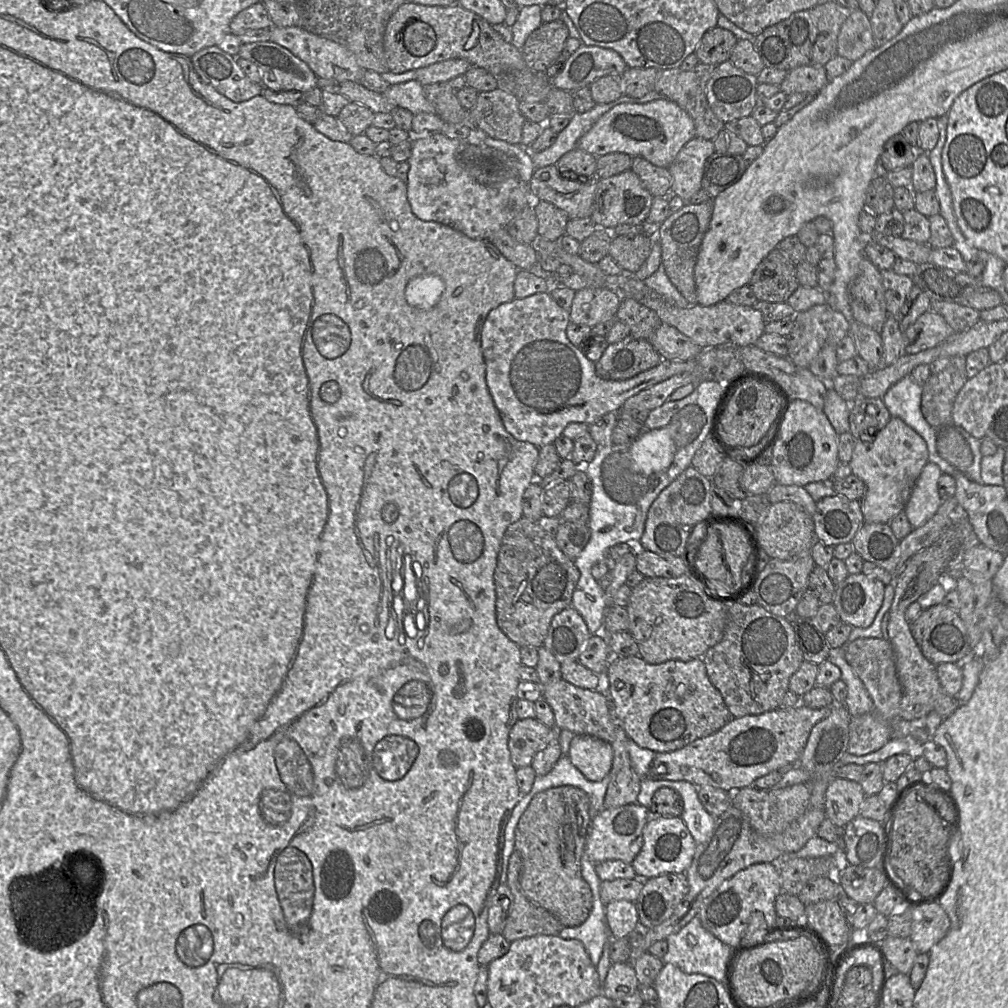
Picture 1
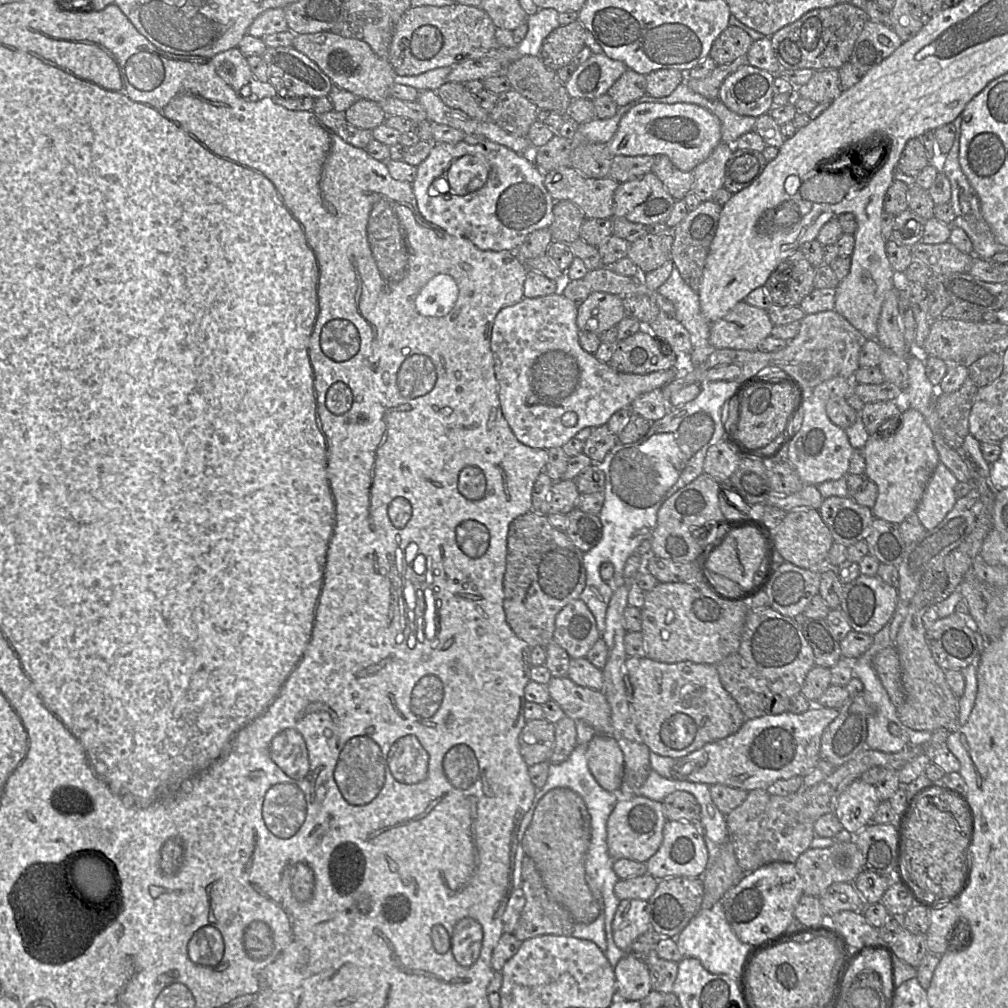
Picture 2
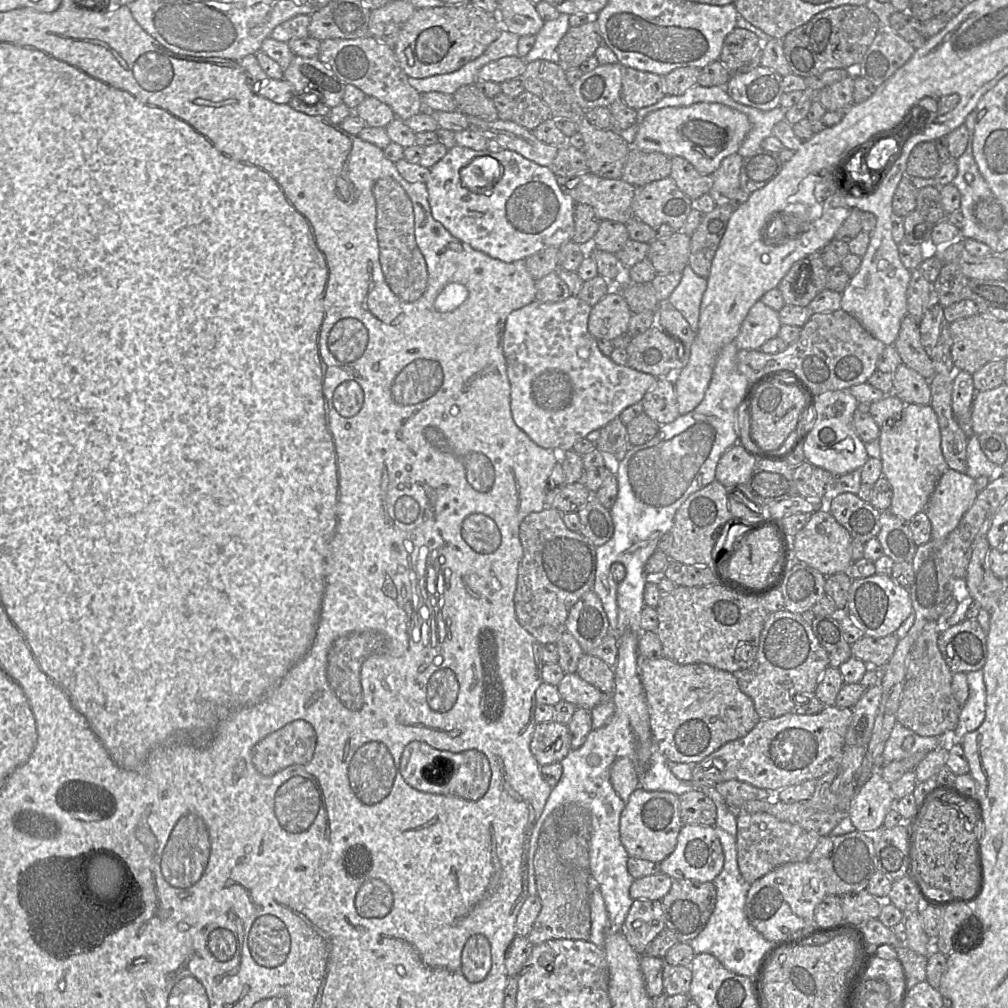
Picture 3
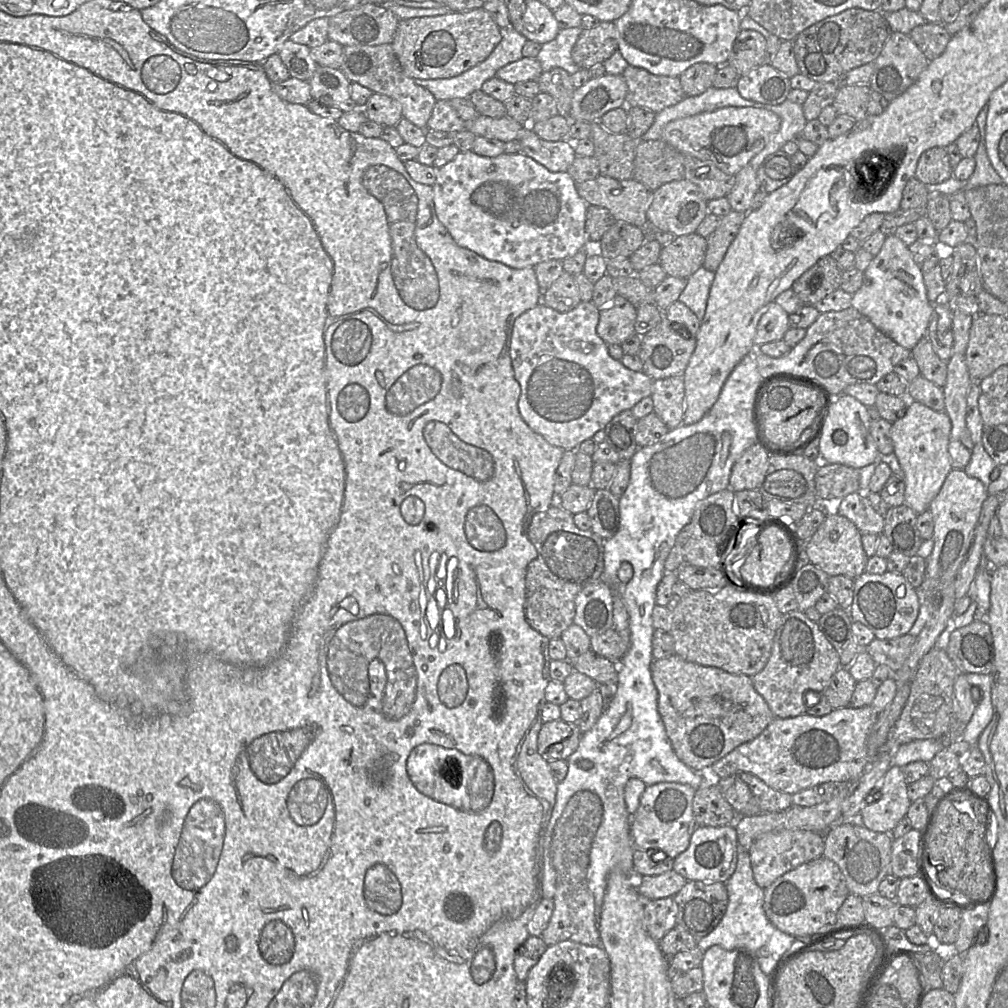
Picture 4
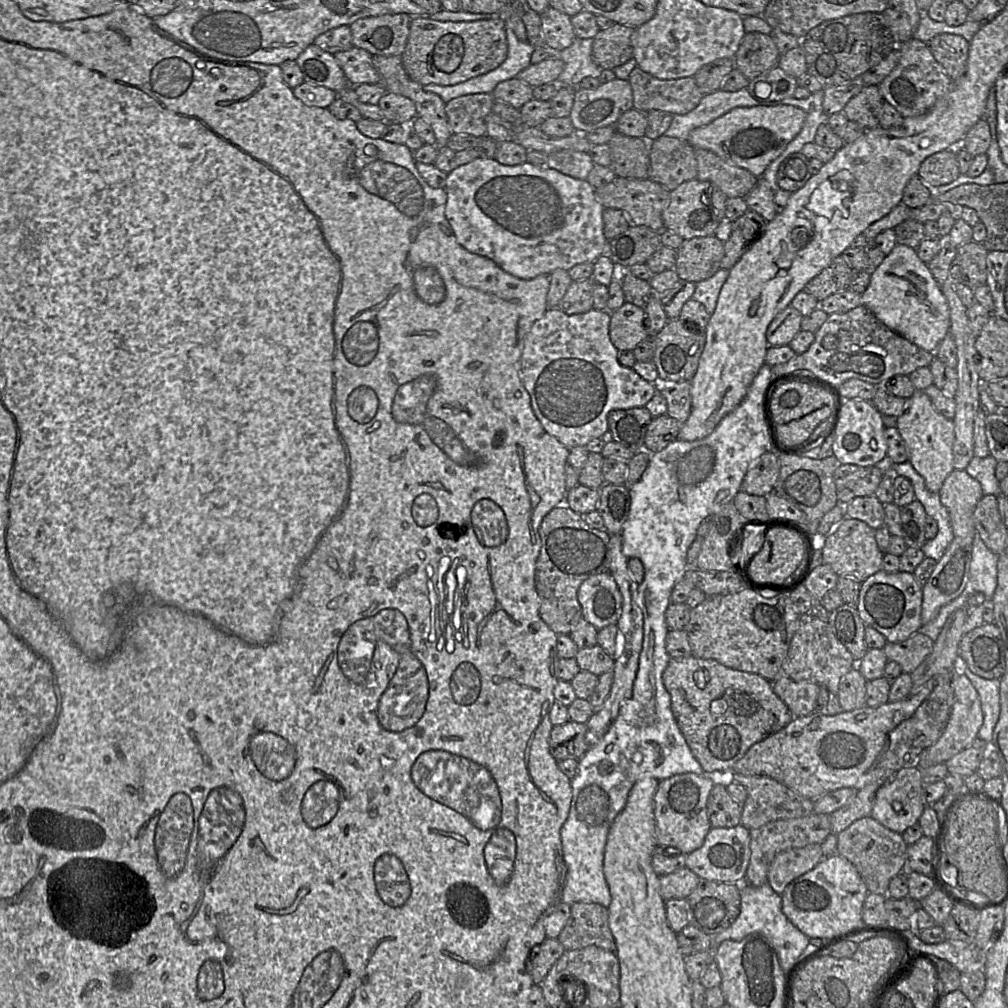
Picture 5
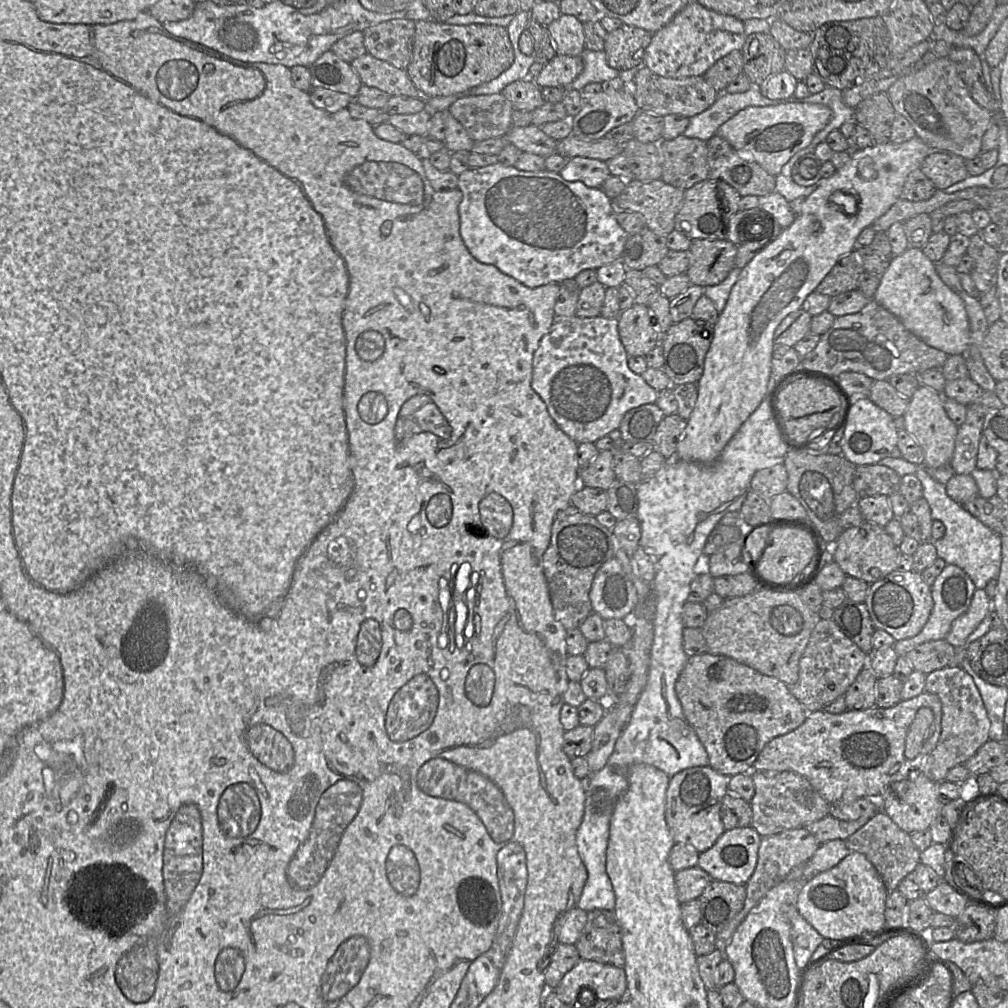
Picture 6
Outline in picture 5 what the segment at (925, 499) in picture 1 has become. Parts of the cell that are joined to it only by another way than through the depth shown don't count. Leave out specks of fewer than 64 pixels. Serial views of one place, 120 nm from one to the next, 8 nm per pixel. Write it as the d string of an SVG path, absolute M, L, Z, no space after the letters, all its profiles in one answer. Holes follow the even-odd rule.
M953 470L946 477L939 490L940 502L946 507L949 513L953 539L944 555L937 561L929 579L922 586L922 625L931 621L943 605L957 598L964 591L969 581L970 553L976 534L973 511L982 496L983 493L980 483L972 478L965 470Z

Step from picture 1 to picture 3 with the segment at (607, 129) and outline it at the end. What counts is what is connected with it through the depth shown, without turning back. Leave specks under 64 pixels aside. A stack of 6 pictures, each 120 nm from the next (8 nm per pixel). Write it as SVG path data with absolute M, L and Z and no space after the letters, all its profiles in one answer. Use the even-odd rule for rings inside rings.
M696 103L683 107L665 107L649 113L639 125L631 148L683 157L703 175L715 172L722 160L738 152L751 128L742 112L720 103Z

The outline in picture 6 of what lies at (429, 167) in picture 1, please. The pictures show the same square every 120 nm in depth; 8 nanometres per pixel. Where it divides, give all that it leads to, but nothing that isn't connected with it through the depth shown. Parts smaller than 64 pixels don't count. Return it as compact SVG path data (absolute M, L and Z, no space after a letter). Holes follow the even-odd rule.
M498 162L485 167L468 169L458 175L458 189L463 194L458 208L460 234L470 254L479 262L494 265L501 272L515 278L529 288L536 288L549 283L561 283L568 279L574 279L583 270L597 270L604 265L620 260L629 236L618 224L615 217L616 208L601 188L587 187L581 181L567 181L559 173L548 170L523 171L514 166L504 166Z

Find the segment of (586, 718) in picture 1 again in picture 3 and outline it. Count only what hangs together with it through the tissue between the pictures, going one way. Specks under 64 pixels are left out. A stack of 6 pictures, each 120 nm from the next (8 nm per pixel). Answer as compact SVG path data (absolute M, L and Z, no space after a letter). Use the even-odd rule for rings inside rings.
M577 673L565 674L556 687L561 699L571 703L576 708L591 710L608 697L581 679Z

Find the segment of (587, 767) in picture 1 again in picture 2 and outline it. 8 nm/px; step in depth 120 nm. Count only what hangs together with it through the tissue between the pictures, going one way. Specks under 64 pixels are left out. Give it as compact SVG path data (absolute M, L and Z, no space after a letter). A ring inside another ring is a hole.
M595 734L587 743L587 764L595 781L604 790L617 793L623 776L624 757L611 735Z

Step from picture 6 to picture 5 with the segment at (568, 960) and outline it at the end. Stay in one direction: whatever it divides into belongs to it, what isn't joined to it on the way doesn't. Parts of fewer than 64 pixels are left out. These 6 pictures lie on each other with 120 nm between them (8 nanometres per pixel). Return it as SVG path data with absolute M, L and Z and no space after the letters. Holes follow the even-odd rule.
M547 937L542 943L532 948L526 960L526 970L536 985L540 985L564 952L564 947L557 939Z

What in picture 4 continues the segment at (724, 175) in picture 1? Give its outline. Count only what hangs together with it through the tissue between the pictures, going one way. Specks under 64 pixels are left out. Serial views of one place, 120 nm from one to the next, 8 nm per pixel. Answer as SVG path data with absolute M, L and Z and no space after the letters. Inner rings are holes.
M782 150L768 155L757 169L760 191L775 191L788 183L799 170L792 156Z

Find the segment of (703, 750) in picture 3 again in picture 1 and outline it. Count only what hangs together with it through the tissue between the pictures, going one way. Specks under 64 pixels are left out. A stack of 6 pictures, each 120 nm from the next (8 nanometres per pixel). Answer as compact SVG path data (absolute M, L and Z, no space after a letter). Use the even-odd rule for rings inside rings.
M639 655L612 657L602 678L602 688L616 722L639 747L656 753L671 752L707 737L725 726L732 715L707 675L702 658L649 664Z

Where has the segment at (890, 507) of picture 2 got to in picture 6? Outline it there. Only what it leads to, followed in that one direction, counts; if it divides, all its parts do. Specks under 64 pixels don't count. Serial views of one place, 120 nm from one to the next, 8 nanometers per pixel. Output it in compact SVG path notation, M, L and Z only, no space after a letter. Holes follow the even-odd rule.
M920 385L909 399L908 407L903 415L905 430L918 442L925 454L924 464L919 466L939 468L950 464L952 460L958 427L946 414L943 395L927 386Z

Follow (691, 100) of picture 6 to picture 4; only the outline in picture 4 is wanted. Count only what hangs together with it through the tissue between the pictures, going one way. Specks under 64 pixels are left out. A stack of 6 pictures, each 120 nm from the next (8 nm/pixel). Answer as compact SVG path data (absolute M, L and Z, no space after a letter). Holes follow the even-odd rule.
M630 64L622 76L627 85L626 107L647 108L656 114L686 97L677 76L654 75Z

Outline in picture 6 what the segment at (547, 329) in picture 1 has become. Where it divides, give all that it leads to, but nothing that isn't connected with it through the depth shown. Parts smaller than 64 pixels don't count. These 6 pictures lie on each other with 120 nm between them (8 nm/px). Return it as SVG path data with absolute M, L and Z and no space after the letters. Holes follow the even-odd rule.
M555 315L549 332L542 337L534 353L531 386L544 401L557 426L578 444L595 443L618 429L629 410L655 403L658 393L641 375L629 368L628 354L619 338L618 319L607 319L600 315L589 318Z

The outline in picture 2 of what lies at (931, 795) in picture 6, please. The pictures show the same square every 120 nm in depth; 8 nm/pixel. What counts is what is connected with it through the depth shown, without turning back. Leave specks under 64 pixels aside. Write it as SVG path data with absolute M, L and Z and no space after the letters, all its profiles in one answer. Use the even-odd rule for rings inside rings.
M855 780L840 794L834 814L844 829L856 834L873 823L880 802L875 785Z

